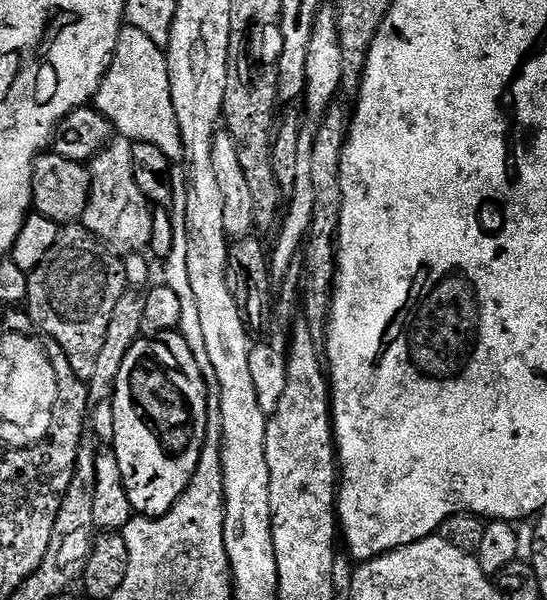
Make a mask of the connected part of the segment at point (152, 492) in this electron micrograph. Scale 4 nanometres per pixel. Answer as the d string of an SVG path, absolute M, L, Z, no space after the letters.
M178 332L141 336L130 352L126 352L126 360L122 360L110 401L114 408L114 440L110 446L122 470L126 496L132 509L141 518L166 516L182 492L186 492L208 435L208 393L202 372L198 372L198 364L194 364L190 344L186 344Z

